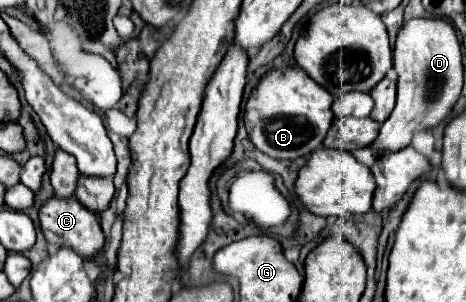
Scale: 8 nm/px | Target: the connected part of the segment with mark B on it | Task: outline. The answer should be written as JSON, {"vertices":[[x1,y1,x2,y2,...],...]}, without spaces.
{"vertices":[[293,66,285,70,269,70,247,98,243,122,249,140,257,150,271,158,295,160,309,156,321,146,335,118,331,104,333,96,315,80,311,80,311,76,307,76,307,72,303,72,301,68]]}

